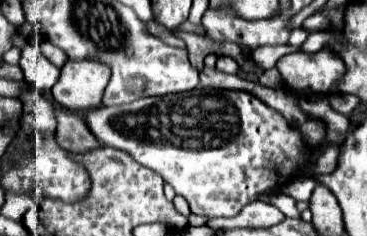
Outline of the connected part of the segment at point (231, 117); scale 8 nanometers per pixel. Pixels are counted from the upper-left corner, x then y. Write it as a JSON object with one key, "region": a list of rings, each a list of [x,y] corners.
{"region":[[[195,87],[187,93],[91,109],[83,119],[103,147],[125,151],[141,167],[161,175],[187,199],[193,213],[207,217],[237,215],[259,193],[281,189],[299,165],[313,163],[315,175],[331,173],[339,155],[339,147],[329,147],[313,161],[301,133],[245,91]]]}

